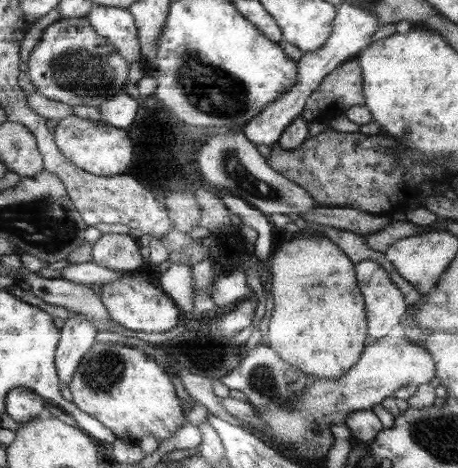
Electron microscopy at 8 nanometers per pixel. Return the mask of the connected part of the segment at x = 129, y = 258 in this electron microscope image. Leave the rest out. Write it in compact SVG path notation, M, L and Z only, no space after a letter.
M105 233L92 245L92 261L115 271L130 273L145 263L137 239L119 233Z

